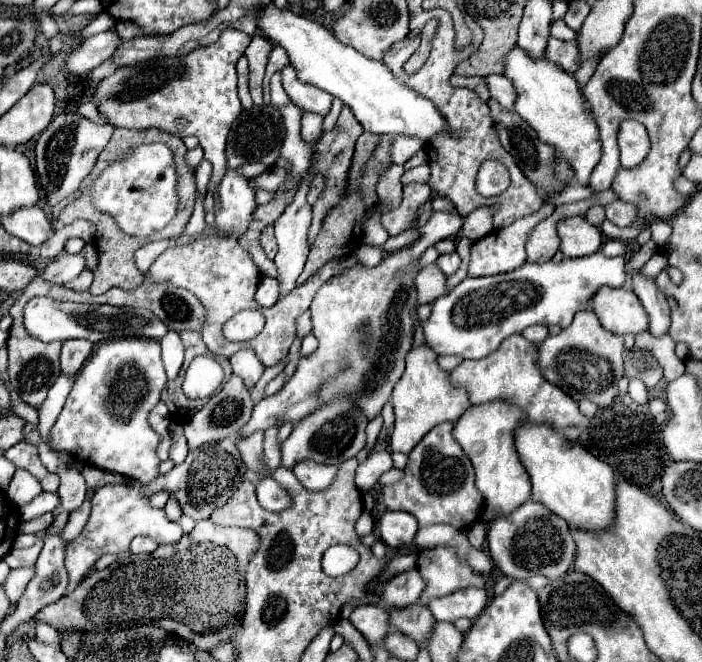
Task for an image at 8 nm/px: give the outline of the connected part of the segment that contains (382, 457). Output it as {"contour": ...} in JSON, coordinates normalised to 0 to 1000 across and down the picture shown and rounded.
{"contour":[[[528,683],[523,695],[509,704],[509,716],[506,716],[509,737],[514,743],[528,740],[528,734],[540,725],[540,719],[554,707],[560,707],[560,695],[554,683]]]}

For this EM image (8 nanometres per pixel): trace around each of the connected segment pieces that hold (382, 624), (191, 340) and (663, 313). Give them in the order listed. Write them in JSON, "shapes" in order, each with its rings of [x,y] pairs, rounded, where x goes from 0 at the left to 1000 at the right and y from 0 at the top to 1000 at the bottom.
{"shapes":[[[[509,915],[500,924],[497,937],[528,976],[543,973],[543,967],[548,964],[546,958],[551,958],[554,952],[551,924],[543,915]]],[[[266,498],[266,502],[258,505],[258,514],[261,514],[261,520],[264,520],[264,547],[261,547],[261,556],[266,556],[269,547],[272,547],[278,538],[286,538],[286,535],[295,535],[295,538],[298,538],[295,523],[289,523],[286,505]]],[[[910,411],[902,417],[902,441],[913,453],[919,471],[925,474],[925,502],[930,508],[944,508],[953,502],[953,459],[939,441],[930,423],[916,420]]]]}

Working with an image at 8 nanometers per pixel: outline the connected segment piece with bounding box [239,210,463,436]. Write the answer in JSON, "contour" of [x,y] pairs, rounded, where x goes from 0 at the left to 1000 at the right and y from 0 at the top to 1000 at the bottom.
{"contour":[[[617,320],[608,338],[597,344],[597,363],[585,372],[551,384],[534,405],[517,405],[509,399],[494,414],[463,426],[443,459],[446,508],[454,517],[452,529],[426,541],[423,562],[395,595],[363,610],[358,634],[340,656],[352,659],[363,650],[380,650],[383,644],[412,634],[423,637],[457,610],[489,595],[500,598],[523,631],[537,628],[546,610],[557,601],[560,583],[574,568],[577,538],[588,520],[588,486],[583,468],[594,459],[588,432],[594,411],[580,411],[568,420],[563,411],[597,390],[614,369],[651,353],[657,338],[660,329],[651,320]]]}

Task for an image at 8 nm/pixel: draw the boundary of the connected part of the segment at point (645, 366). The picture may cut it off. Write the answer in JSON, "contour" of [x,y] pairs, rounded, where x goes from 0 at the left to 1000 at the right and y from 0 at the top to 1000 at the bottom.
{"contour":[[[902,526],[890,538],[890,565],[899,571],[913,571],[922,586],[930,586],[942,574],[944,556],[925,529]]]}

